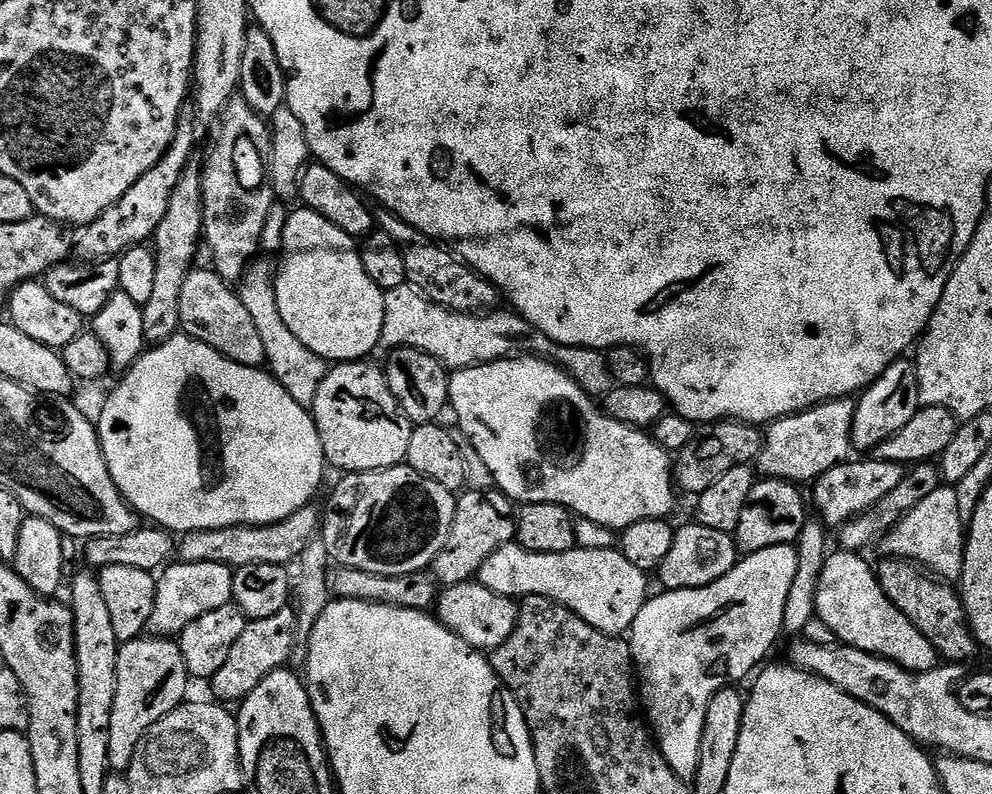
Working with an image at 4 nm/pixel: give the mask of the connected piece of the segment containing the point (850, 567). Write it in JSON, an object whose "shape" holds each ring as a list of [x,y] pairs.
{"shape":[[[836,550],[827,557],[820,580],[817,582],[815,615],[831,630],[839,643],[849,644],[858,650],[866,650],[885,660],[893,660],[911,672],[925,672],[940,667],[942,658],[926,642],[925,636],[918,631],[918,626],[902,614],[886,598],[882,586],[876,577],[876,569],[864,561],[859,552]]]}

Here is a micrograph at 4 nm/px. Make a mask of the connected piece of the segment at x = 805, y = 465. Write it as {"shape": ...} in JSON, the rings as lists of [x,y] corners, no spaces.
{"shape":[[[845,398],[815,404],[805,412],[795,412],[792,416],[772,421],[763,429],[764,445],[754,462],[758,472],[760,467],[759,475],[769,480],[791,480],[797,486],[804,486],[804,483],[807,485],[826,474],[826,470],[845,463],[849,459],[848,452],[853,451],[855,413],[856,400]]]}

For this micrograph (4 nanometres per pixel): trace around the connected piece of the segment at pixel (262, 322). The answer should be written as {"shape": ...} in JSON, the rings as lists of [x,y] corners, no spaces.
{"shape":[[[256,262],[245,272],[238,284],[238,291],[242,298],[242,306],[250,310],[250,318],[254,318],[254,326],[262,338],[262,346],[266,350],[266,368],[272,377],[298,402],[302,407],[311,409],[314,398],[318,394],[318,386],[322,378],[326,378],[329,365],[314,350],[302,346],[294,334],[282,322],[282,314],[278,314],[276,305],[276,282],[273,269]]]}

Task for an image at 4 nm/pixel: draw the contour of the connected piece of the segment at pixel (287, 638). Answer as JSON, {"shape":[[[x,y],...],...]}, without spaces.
{"shape":[[[291,607],[278,610],[278,614],[271,618],[258,618],[249,620],[246,630],[238,637],[238,642],[234,642],[234,647],[230,649],[230,655],[226,657],[226,662],[222,665],[222,670],[214,674],[210,681],[210,687],[217,701],[229,702],[236,700],[242,702],[274,670],[285,667],[292,656],[292,647],[297,647],[296,638],[296,613]]]}

